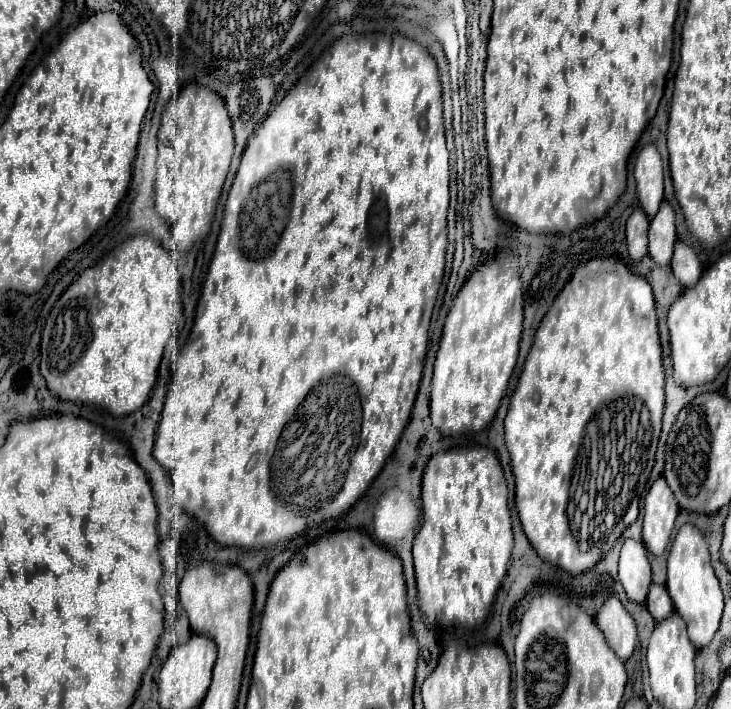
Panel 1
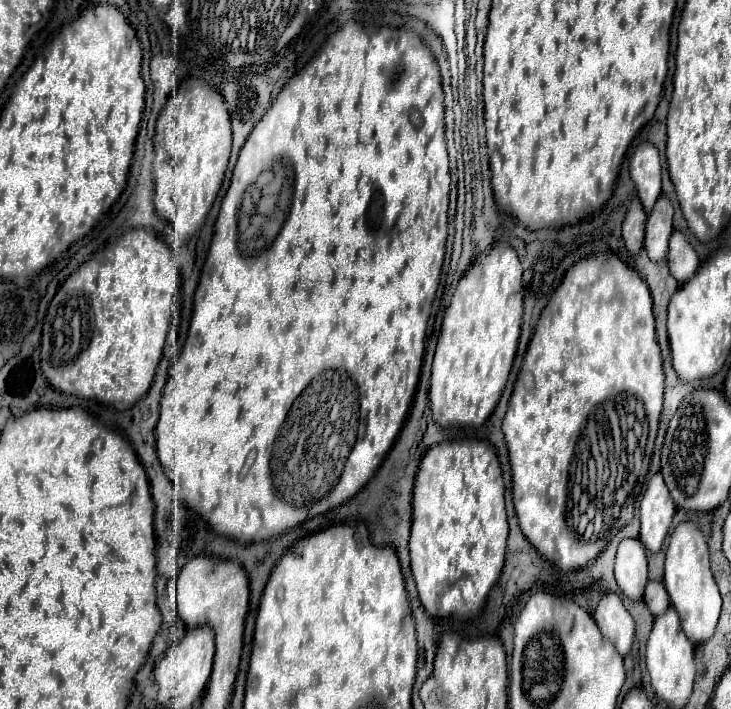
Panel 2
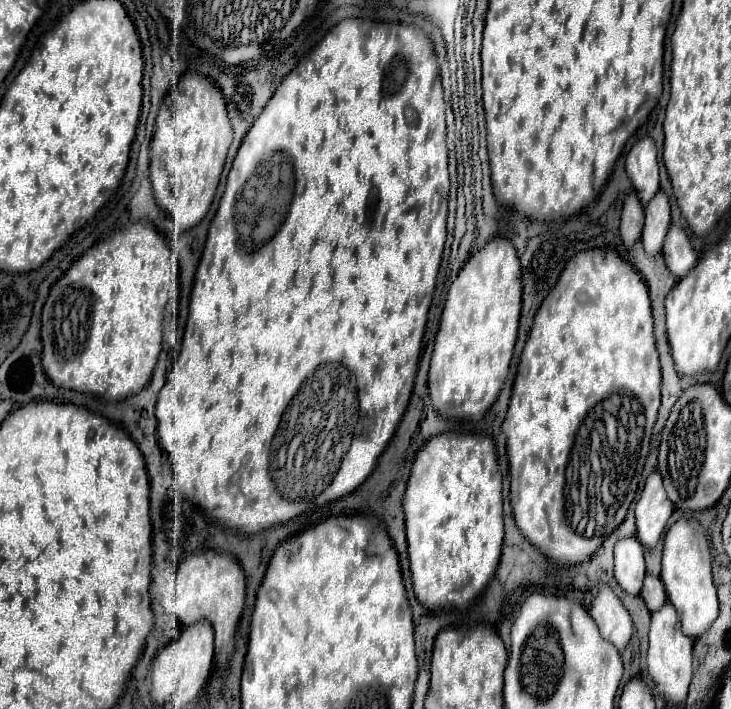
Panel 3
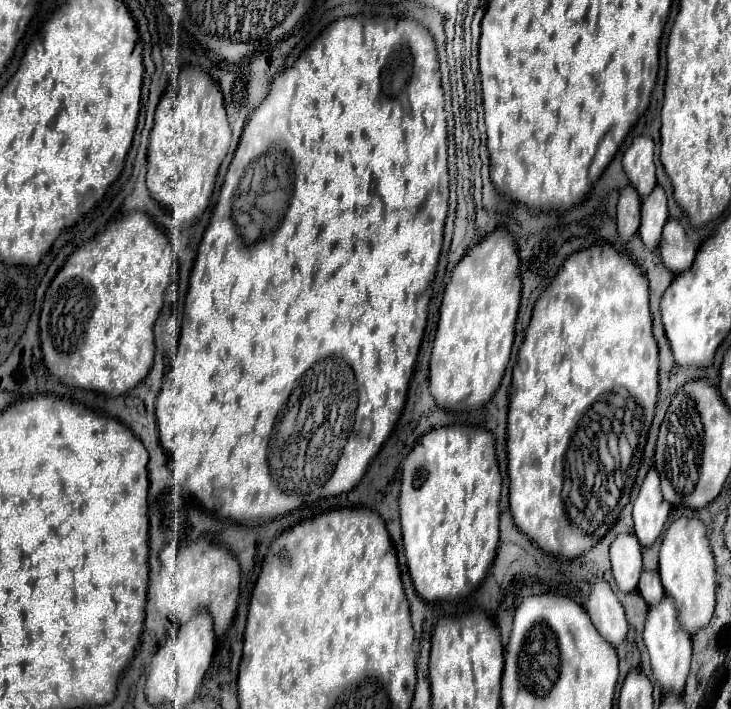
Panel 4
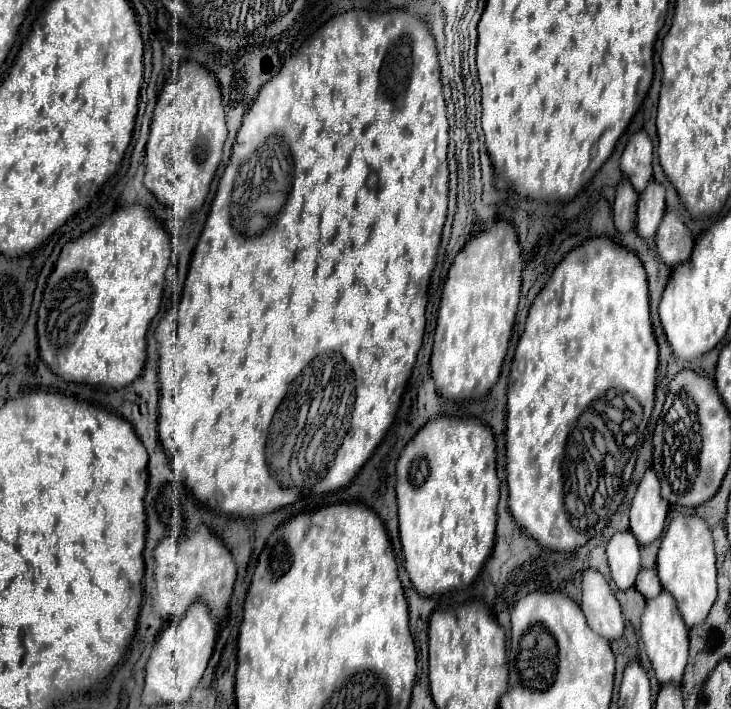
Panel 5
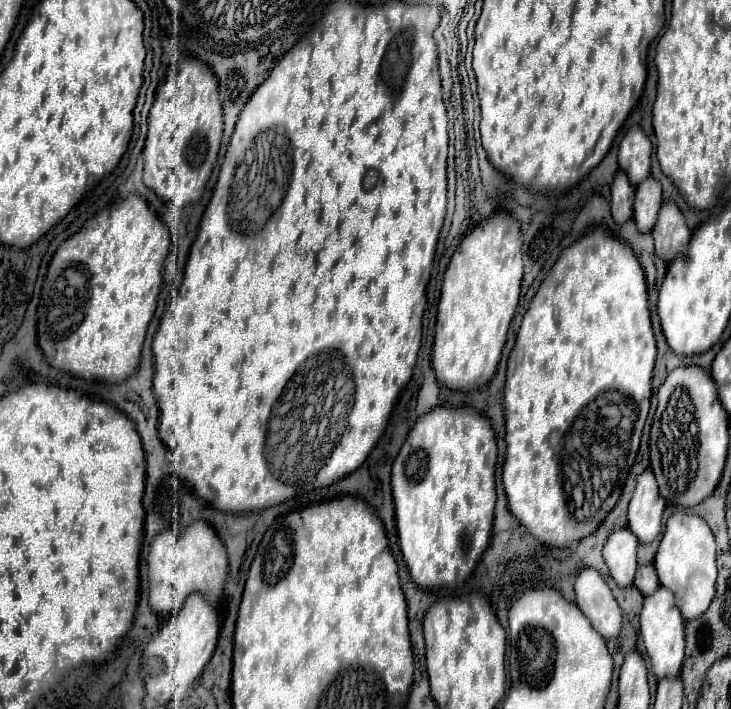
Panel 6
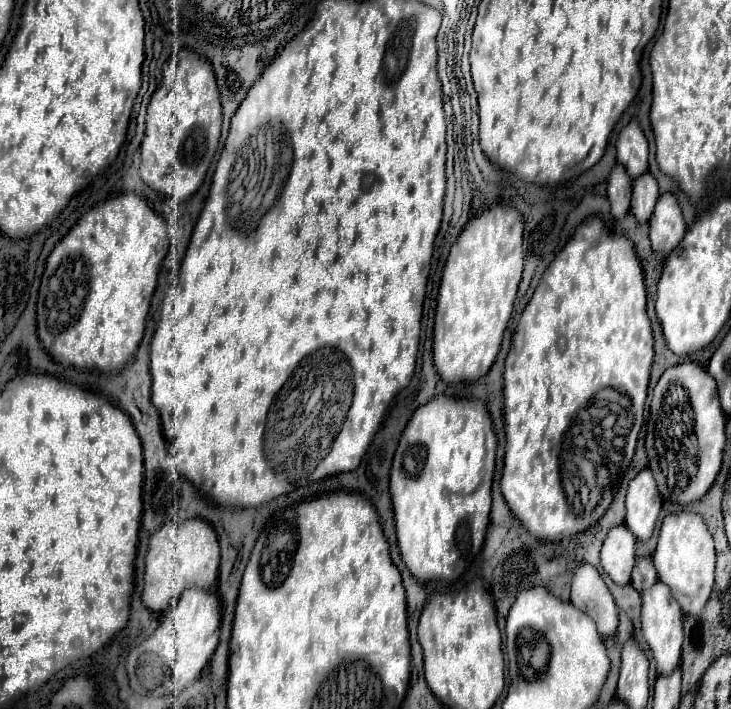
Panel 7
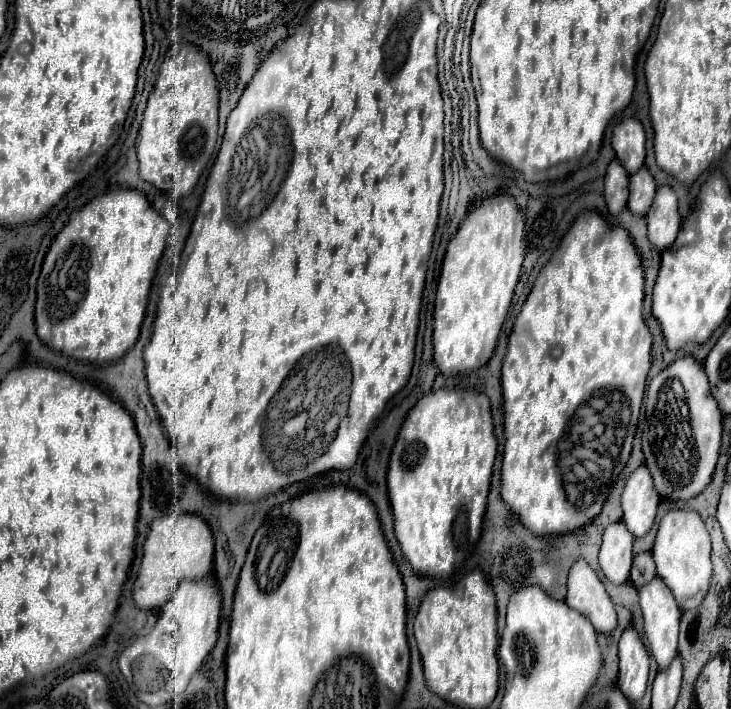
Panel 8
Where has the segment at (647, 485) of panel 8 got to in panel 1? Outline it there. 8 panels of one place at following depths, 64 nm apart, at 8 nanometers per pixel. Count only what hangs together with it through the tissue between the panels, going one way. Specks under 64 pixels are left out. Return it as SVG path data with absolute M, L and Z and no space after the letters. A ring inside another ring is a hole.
M660 476L644 498L642 542L654 556L660 556L666 550L678 510L680 508L674 500L674 494L670 492L666 480Z

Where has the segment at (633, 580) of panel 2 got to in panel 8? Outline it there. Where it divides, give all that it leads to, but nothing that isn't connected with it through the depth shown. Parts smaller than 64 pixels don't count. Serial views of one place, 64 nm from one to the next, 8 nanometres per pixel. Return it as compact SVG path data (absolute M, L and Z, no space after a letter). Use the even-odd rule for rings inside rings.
M624 522L610 524L602 534L598 564L612 584L624 584L628 580L632 566L632 542L634 536L628 532Z

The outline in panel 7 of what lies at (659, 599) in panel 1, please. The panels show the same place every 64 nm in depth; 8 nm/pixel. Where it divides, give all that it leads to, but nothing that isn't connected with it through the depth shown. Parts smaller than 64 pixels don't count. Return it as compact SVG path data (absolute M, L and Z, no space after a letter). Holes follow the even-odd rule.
M640 556L636 558L636 564L634 564L634 570L632 570L632 586L642 592L642 590L648 590L648 586L652 586L652 582L656 582L658 576L656 576L656 568L654 568L654 562L650 556Z

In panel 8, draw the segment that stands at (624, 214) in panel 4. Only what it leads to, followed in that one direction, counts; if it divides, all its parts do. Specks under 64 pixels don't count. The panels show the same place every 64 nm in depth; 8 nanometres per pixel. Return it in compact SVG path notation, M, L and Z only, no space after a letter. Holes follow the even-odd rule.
M616 158L606 168L604 198L606 198L608 212L612 216L616 216L622 208L626 208L626 200L628 200L628 172L624 170L624 166Z

